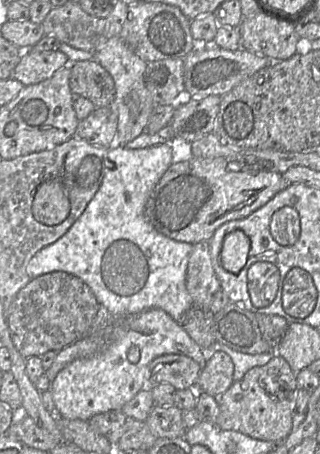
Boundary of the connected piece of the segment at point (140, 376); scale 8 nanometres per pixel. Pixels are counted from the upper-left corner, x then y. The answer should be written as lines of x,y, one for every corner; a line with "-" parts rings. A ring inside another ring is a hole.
151,308
137,314
117,319
114,327
119,336
101,352
72,361
54,378
49,391
52,394
57,413
68,420
88,421
92,416
110,410
120,410
124,404
133,399
136,394
145,389
145,376
149,365
159,356
166,354
185,355
203,366
213,354
205,351
189,336
189,334
164,310

